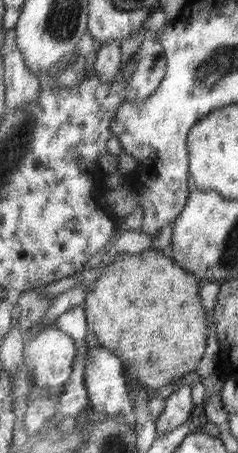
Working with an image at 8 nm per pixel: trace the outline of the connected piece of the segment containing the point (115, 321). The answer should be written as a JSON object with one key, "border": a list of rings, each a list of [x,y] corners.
{"border":[[[155,249],[137,254],[123,252],[87,293],[83,306],[87,331],[93,332],[101,346],[117,355],[135,382],[156,393],[158,388],[180,381],[185,374],[197,370],[204,361],[208,350],[209,314],[200,293],[201,285],[193,273]]]}

